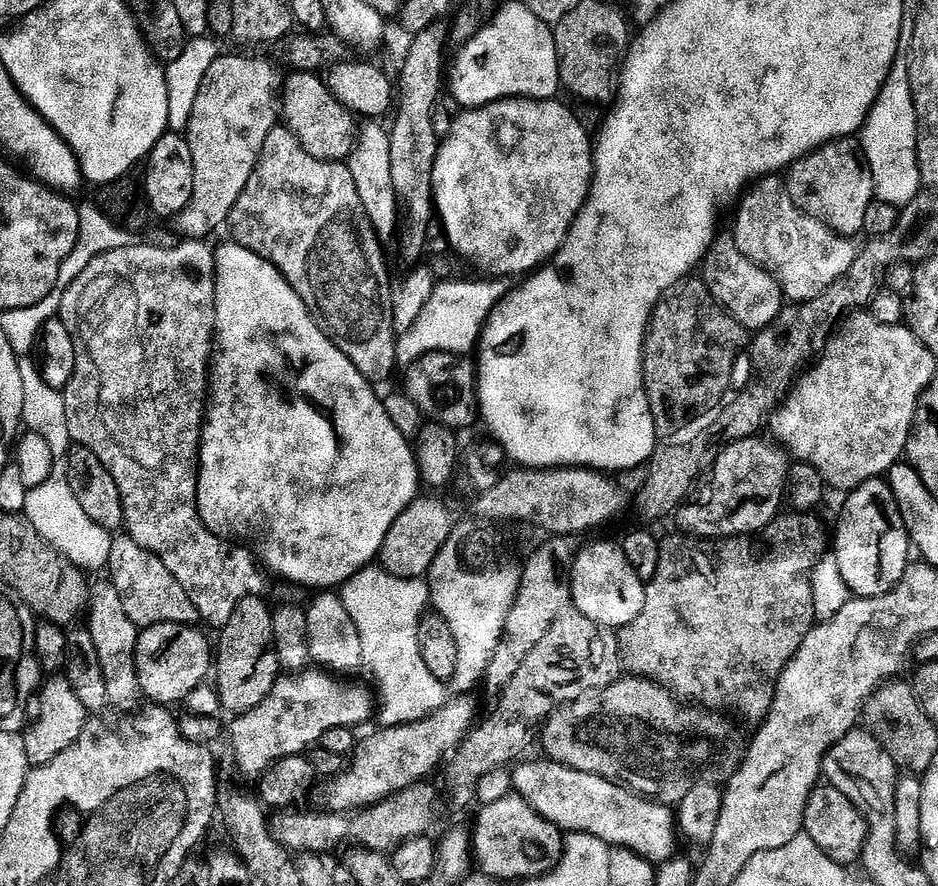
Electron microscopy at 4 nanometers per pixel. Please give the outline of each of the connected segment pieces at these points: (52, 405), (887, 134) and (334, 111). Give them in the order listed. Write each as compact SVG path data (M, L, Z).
M25 378L22 382L22 414L23 427L27 431L42 434L42 438L50 446L53 461L56 461L52 466L52 476L46 482L42 482L42 486L29 491L23 515L28 523L34 526L34 530L38 530L38 534L49 547L55 549L67 563L88 574L100 571L103 573L110 562L114 536L102 526L98 526L98 522L94 522L90 514L86 514L86 510L82 510L82 502L78 502L78 498L74 498L74 490L70 490L65 465L60 463L67 457L74 444L66 426L66 402L63 391L47 386L44 380Z
M900 58L892 65L892 72L869 110L862 129L862 156L872 174L875 199L879 203L908 206L914 197L921 195L922 173L916 157L917 135L916 103L908 77L908 62Z
M296 70L291 74L293 76L282 84L282 104L286 109L287 127L296 133L298 139L314 140L304 147L314 158L333 162L347 161L354 151L353 113L334 96L317 73Z

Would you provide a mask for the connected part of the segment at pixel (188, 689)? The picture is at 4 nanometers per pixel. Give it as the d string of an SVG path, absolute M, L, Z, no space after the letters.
M190 618L183 620L163 620L157 624L147 625L139 633L138 662L140 676L148 688L149 697L163 702L165 705L180 704L182 696L176 693L176 687L184 680L184 672L180 667L193 668L192 681L182 690L185 697L194 693L199 687L207 685L212 677L212 638L202 626L198 626Z

